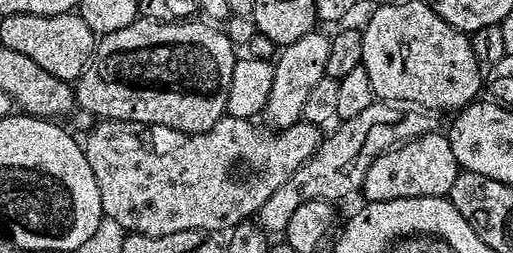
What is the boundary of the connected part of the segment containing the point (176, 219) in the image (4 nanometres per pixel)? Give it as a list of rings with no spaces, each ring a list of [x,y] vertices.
[[[229,115],[221,117],[211,129],[203,133],[181,133],[163,125],[151,125],[149,126],[148,133],[150,133],[151,139],[155,141],[155,145],[149,145],[144,138],[130,133],[132,125],[129,121],[102,119],[97,124],[98,126],[87,135],[86,141],[84,137],[84,148],[86,158],[88,159],[88,167],[92,167],[92,175],[96,175],[96,187],[100,187],[100,203],[102,204],[103,214],[109,220],[111,217],[122,228],[122,231],[143,233],[153,237],[172,235],[176,231],[188,231],[189,229],[200,229],[203,231],[214,231],[210,229],[233,230],[234,226],[241,225],[243,221],[253,218],[258,210],[264,207],[268,195],[272,195],[272,191],[276,191],[276,187],[283,185],[284,179],[288,179],[288,175],[292,175],[297,171],[318,150],[320,144],[320,136],[318,137],[318,133],[320,133],[319,126],[309,125],[304,120],[299,121],[297,125],[290,125],[287,129],[279,129],[277,133],[272,131],[269,131],[270,133],[261,133],[260,130],[254,129],[255,122],[253,120]]]

